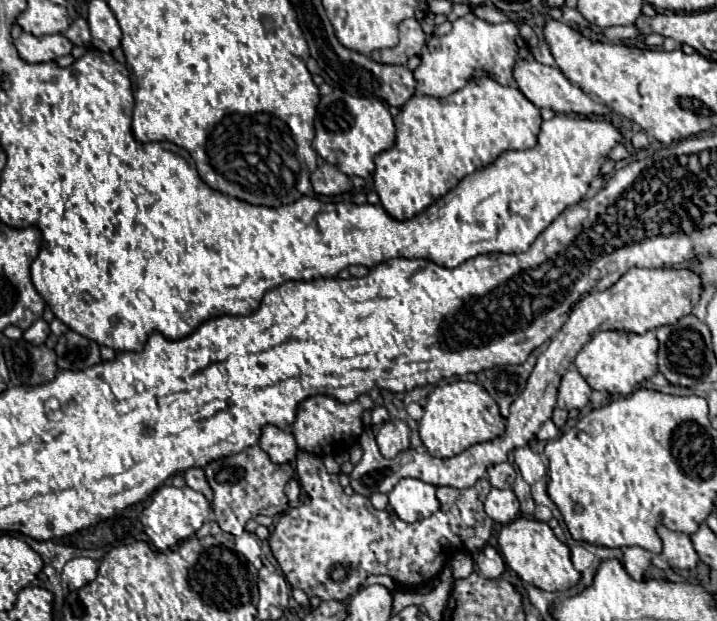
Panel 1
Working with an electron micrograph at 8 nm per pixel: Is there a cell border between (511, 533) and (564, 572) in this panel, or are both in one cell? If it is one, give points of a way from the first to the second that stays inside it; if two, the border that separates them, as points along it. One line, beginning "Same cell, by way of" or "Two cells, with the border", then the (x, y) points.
Same cell, by way of (526, 543)

